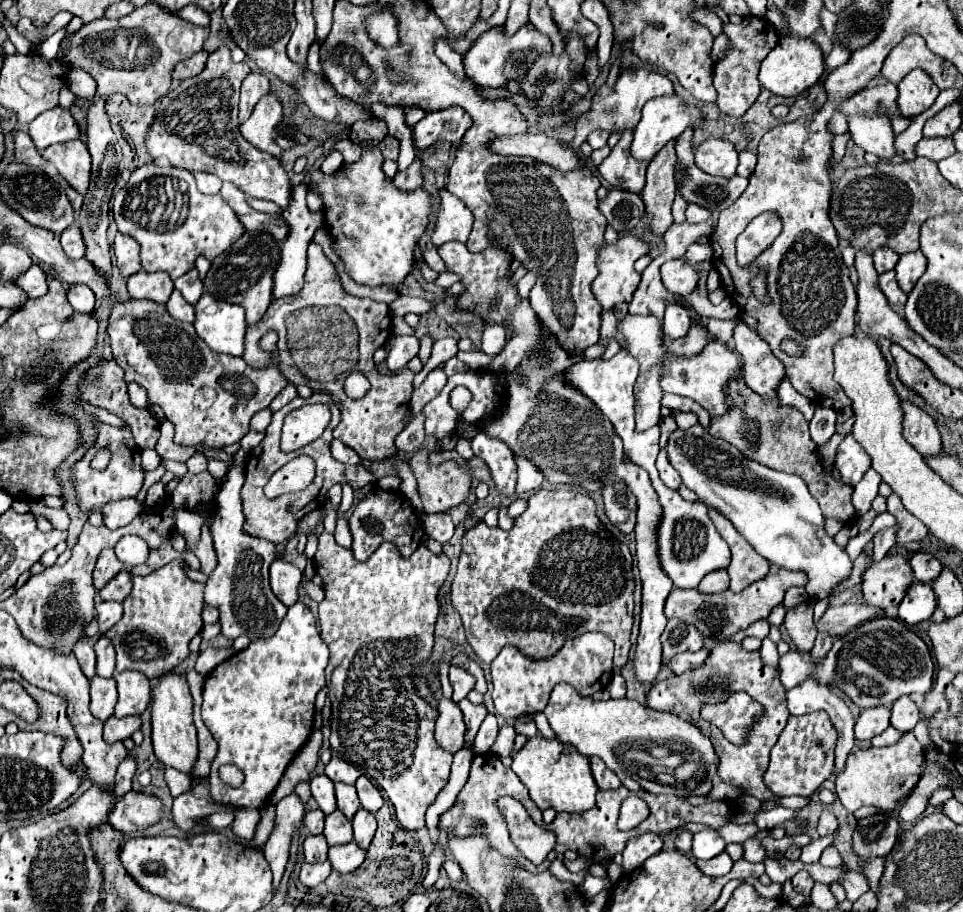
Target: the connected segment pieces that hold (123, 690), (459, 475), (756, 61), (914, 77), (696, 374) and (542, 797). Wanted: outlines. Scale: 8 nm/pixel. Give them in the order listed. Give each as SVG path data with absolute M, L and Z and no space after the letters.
M120 672L118 676L114 676L118 682L118 704L114 714L118 718L122 716L138 716L142 714L152 698L152 688L150 688L150 680L144 678L144 674L140 672Z
M420 450L410 458L410 470L418 480L418 494L426 514L450 510L468 498L470 476L452 460L432 466L428 452Z
M748 16L748 20L742 20L738 26L730 22L724 24L724 34L730 38L732 50L728 50L726 56L714 66L714 88L718 92L716 106L720 108L720 112L746 112L760 94L756 70L760 68L760 62L766 58L772 46L776 46L778 42L776 30L770 24L766 24L768 20L762 20L764 18Z
M916 68L908 72L898 84L900 114L906 118L922 114L934 104L934 100L938 98L938 92L940 90L936 88L936 84L930 80L930 76L924 70Z
M712 338L704 346L704 350L696 356L666 358L664 366L662 366L662 374L660 374L660 388L670 394L692 398L700 406L704 406L712 418L720 418L730 412L730 404L726 402L724 388L732 382L736 370L742 374L742 368L744 368L742 356L734 348L730 348L726 342Z
M542 736L530 738L520 752L516 752L512 762L514 774L520 782L528 788L532 802L540 808L554 808L556 812L586 812L594 806L594 796L598 786L590 774L590 762L582 756L576 746L562 744L560 740L552 738L546 740Z

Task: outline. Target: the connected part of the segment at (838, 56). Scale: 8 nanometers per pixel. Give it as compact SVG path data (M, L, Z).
M834 44L834 48L832 48L832 52L828 54L828 58L826 58L826 64L828 64L828 70L832 70L832 68L836 68L836 66L840 66L840 64L844 64L844 62L848 62L848 58L850 58L850 52L852 48L846 48L846 46L840 46L840 44Z

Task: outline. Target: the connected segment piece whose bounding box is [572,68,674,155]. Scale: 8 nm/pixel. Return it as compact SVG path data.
M628 70L622 72L616 80L614 90L610 90L608 86L602 86L596 94L594 94L594 102L590 106L590 110L584 114L584 122L580 122L580 130L576 132L573 142L573 150L579 155L580 146L586 140L588 132L594 128L602 128L608 132L616 132L616 130L632 130L636 126L636 122L640 120L640 110L642 106L652 100L652 98L660 98L660 96L670 96L674 94L674 86L672 82L656 72L648 72L648 70Z

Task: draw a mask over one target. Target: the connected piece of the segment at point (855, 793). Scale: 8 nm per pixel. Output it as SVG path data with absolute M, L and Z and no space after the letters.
M912 732L904 734L898 744L888 748L868 748L848 754L844 770L836 776L836 796L848 812L856 812L860 806L878 806L882 810L898 810L898 800L906 798L920 780L924 748Z

